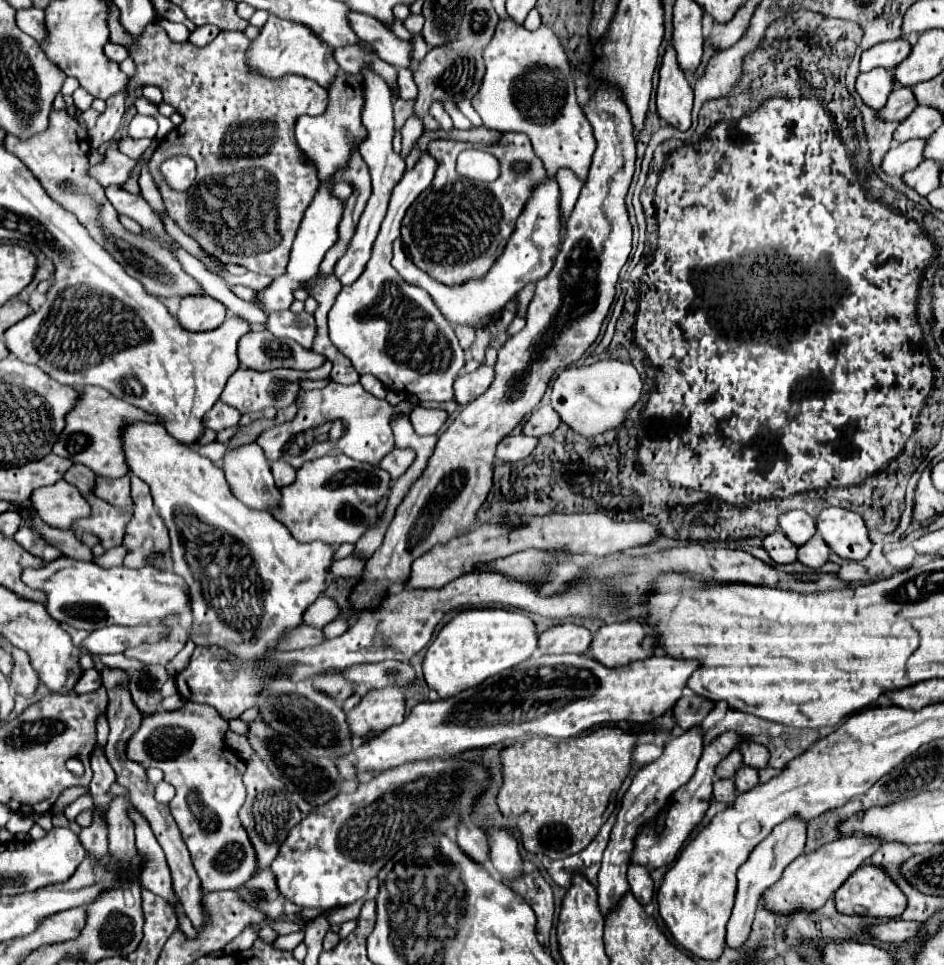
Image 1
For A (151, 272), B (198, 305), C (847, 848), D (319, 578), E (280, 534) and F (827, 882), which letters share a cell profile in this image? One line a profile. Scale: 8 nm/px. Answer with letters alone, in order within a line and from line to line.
A
B
C F
D E

